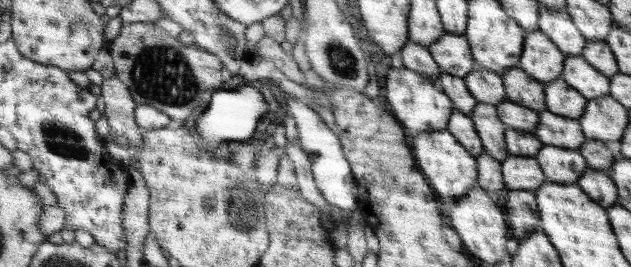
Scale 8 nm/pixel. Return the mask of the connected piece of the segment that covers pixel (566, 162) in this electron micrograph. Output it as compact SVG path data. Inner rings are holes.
M543 145L535 158L547 181L577 183L588 164L579 150Z

